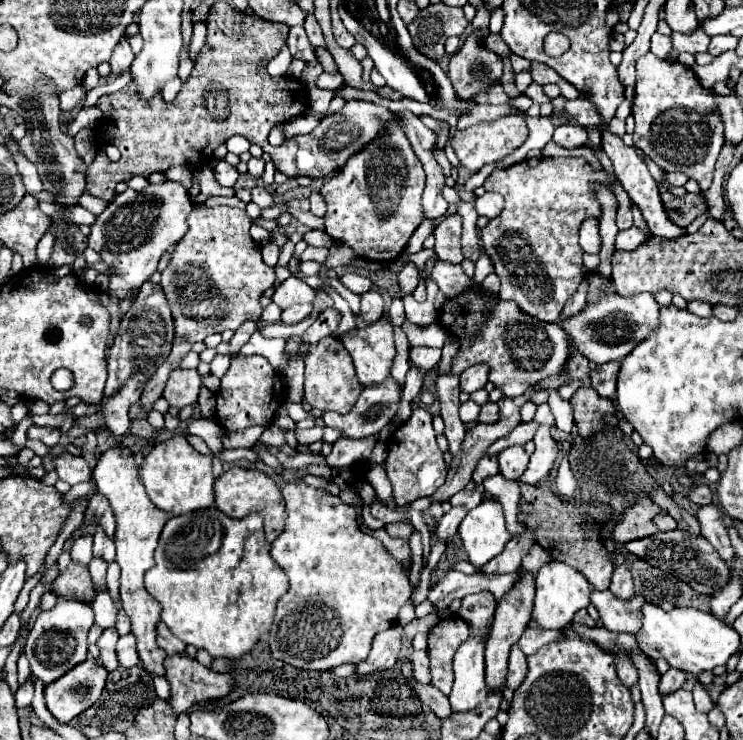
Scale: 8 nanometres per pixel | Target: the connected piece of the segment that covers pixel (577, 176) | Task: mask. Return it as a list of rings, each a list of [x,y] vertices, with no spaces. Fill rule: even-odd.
[[[532,158],[518,162],[506,170],[494,170],[484,188],[504,196],[504,226],[488,228],[488,242],[482,242],[488,258],[492,260],[496,274],[500,276],[500,298],[518,302],[520,310],[542,320],[556,322],[566,300],[576,292],[584,278],[582,272],[582,248],[578,244],[578,230],[584,218],[600,216],[600,204],[592,196],[588,182],[602,182],[610,186],[610,178],[604,172],[594,172],[584,158]]]

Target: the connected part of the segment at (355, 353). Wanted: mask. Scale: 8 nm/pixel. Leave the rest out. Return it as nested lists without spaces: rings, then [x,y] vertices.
[[[374,322],[356,328],[354,336],[342,336],[342,344],[350,352],[358,380],[362,386],[378,384],[390,378],[396,348],[394,334],[388,322]]]

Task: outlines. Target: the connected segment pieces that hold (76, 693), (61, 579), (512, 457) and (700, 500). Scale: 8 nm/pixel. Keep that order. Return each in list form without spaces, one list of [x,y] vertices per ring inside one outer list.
[[[94,658],[80,662],[62,678],[46,684],[44,698],[48,710],[58,722],[70,722],[100,698],[106,686],[106,678],[108,670],[102,670]]]
[[[70,562],[70,566],[56,578],[54,592],[62,594],[62,596],[76,596],[80,600],[92,602],[92,598],[96,594],[96,588],[90,580],[88,568]]]
[[[510,446],[498,454],[498,462],[500,462],[500,472],[504,478],[518,480],[528,466],[528,454],[524,452],[522,446]]]
[[[696,486],[696,488],[692,488],[688,498],[694,504],[708,504],[708,502],[712,502],[712,492],[710,492],[708,486]]]

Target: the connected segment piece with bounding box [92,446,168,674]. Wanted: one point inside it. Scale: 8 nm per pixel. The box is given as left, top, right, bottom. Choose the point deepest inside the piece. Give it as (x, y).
(138, 522)

